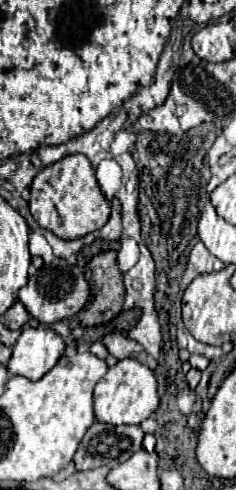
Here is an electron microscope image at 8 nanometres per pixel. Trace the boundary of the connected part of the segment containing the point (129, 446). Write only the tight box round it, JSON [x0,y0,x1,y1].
[73,423,143,471]

